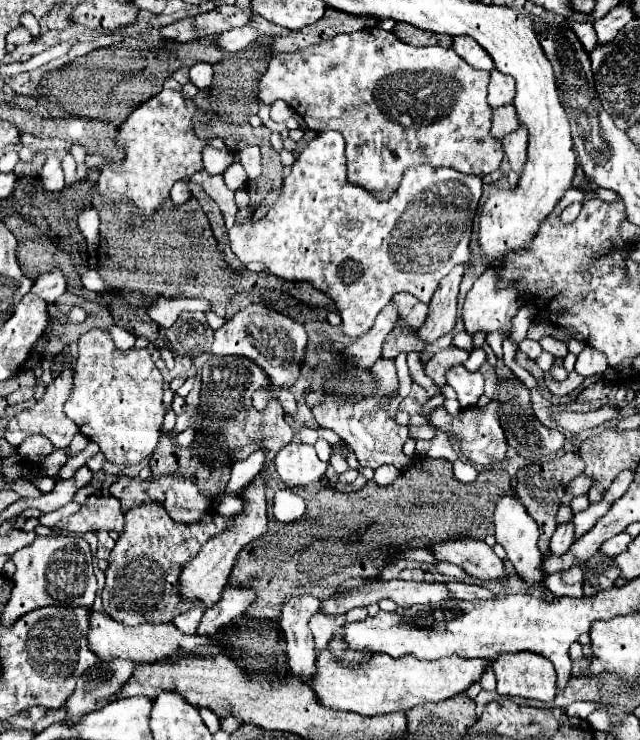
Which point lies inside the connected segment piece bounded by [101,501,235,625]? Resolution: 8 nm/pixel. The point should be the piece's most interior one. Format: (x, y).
(145, 565)

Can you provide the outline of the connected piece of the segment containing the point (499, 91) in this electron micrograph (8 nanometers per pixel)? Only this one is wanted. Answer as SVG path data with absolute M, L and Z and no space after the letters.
M497 69L491 73L491 81L489 81L489 97L487 103L497 109L501 105L509 105L515 97L515 81L509 75L499 73Z

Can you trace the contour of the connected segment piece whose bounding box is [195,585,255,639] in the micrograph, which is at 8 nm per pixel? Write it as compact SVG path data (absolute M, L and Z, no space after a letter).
M227 585L227 589L223 589L221 601L213 609L205 611L195 633L217 639L217 633L223 627L227 627L237 615L243 615L247 607L253 603L253 599L255 599L255 593L251 589Z

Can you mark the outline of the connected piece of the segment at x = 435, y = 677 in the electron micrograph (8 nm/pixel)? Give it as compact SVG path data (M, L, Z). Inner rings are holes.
M323 651L321 655L317 655L317 677L309 685L317 693L319 701L329 707L343 709L343 711L357 711L361 715L385 715L385 713L393 713L393 711L409 711L417 705L437 703L437 701L445 701L455 695L461 695L473 683L481 681L483 673L491 667L491 663L493 661L489 661L489 659L467 659L461 655L451 655L451 657L437 659L437 661L427 661L427 659L417 659L417 657L393 659L389 655L377 655L377 657L369 657L369 661L365 665L345 667L343 663L333 661L329 651Z

